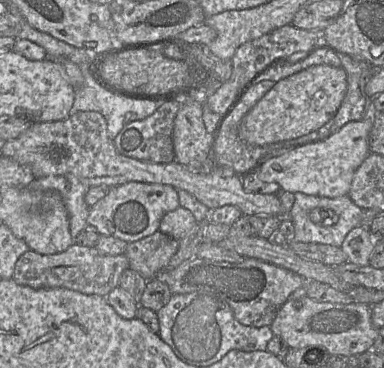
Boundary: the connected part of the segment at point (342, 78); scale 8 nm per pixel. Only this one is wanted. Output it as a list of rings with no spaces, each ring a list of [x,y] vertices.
[[[320,64],[278,81],[240,122],[240,138],[252,146],[299,138],[318,130],[336,114],[347,92],[347,73],[339,66]]]

